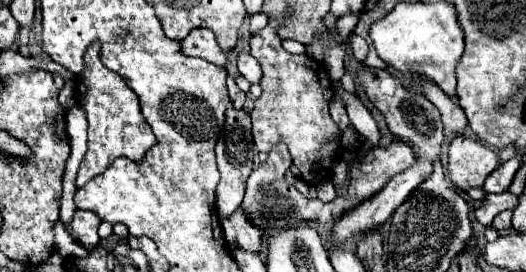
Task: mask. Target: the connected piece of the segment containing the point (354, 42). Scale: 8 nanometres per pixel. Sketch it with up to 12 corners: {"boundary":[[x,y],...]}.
{"boundary":[[350,36],[354,58],[362,62],[368,54],[368,42]]}

